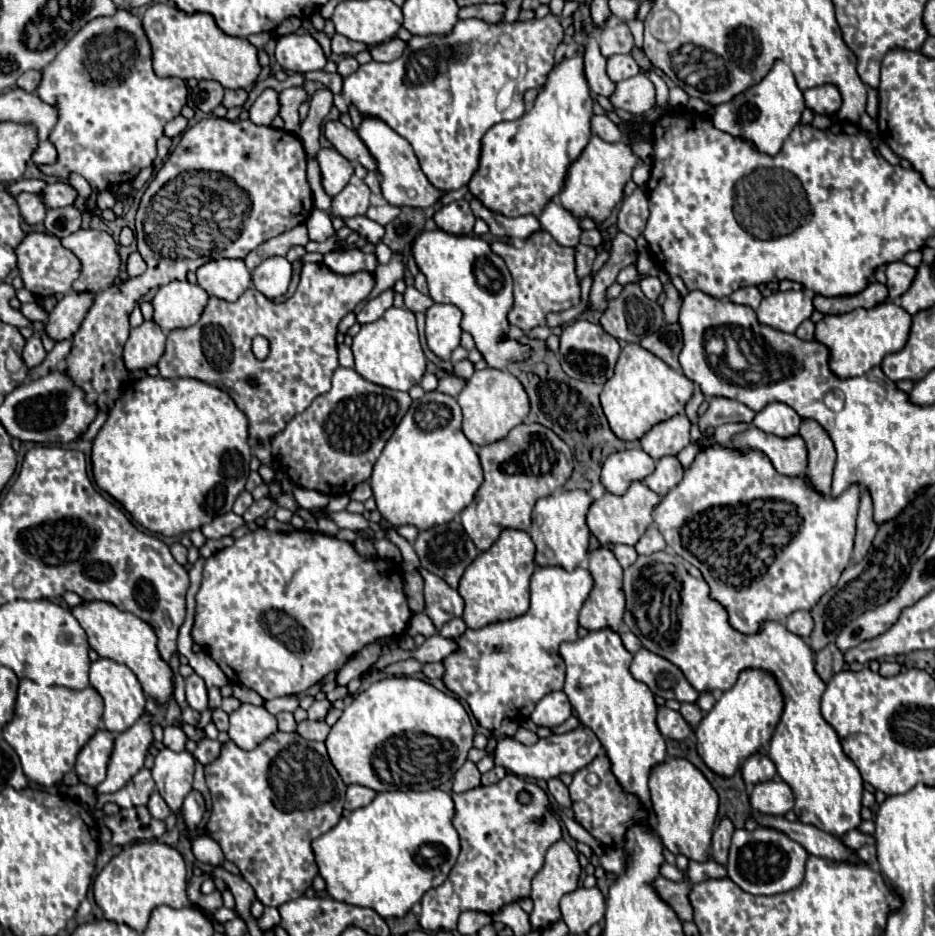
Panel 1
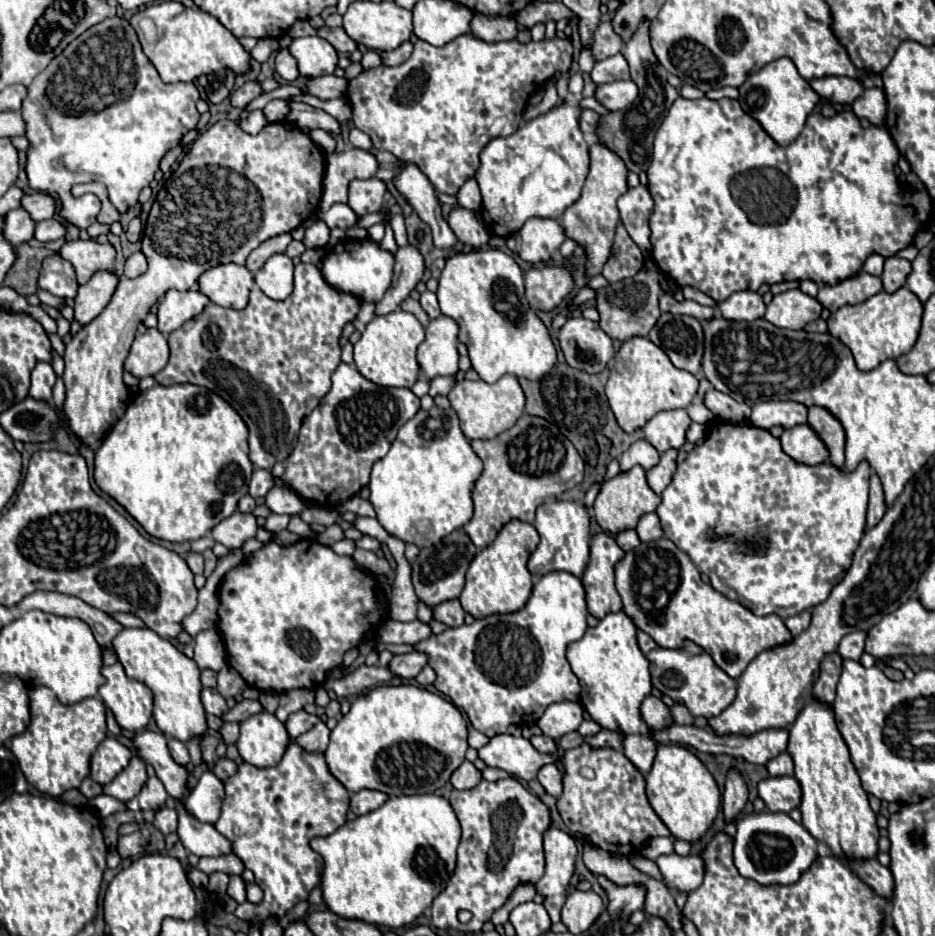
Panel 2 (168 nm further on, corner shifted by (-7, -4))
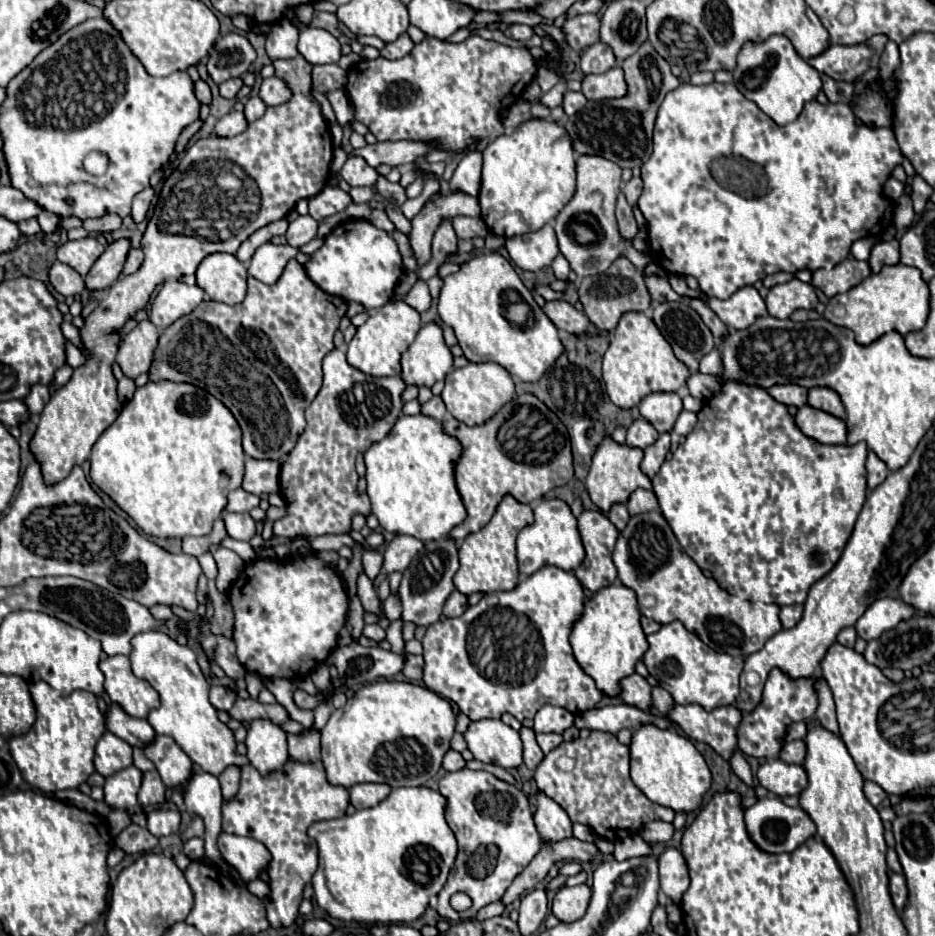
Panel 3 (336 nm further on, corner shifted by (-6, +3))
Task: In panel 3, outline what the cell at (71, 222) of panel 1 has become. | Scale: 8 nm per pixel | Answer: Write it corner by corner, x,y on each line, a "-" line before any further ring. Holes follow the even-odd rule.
28,219
28,221
18,223
18,229
20,229
20,233
26,235
26,237
32,237
32,235
38,235
38,233
40,233
40,225
38,225
36,219

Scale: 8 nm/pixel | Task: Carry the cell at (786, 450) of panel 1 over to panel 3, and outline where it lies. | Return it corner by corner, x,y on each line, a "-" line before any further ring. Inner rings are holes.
802,405
796,413
796,425
804,431
804,435
826,443
826,445
842,445
846,443
848,425
844,419
834,417
826,411
814,409
810,405

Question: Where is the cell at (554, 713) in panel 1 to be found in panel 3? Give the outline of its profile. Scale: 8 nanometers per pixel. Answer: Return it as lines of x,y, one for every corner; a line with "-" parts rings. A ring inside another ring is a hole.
544,705
534,717
536,733
564,733
572,725
574,725
574,715
554,705

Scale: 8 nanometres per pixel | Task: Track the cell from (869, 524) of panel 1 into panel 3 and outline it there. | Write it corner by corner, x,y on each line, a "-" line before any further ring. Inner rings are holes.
868,451
866,471
868,471
868,487
870,489
878,487
878,483
882,483
882,479
886,479
886,475
890,473
890,469
886,467
886,463
874,451

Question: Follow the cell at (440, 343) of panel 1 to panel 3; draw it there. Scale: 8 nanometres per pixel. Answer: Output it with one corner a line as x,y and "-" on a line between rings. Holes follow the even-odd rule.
436,323
424,325
414,343
402,353
400,379
406,385
432,387
452,369
452,353
442,339
442,327

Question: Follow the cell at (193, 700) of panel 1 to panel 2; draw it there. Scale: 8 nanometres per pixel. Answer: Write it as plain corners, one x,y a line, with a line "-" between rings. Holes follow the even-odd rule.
203,688
201,690
201,702
203,702
207,714
221,716
221,714
227,712
227,704
225,704
223,696
215,688

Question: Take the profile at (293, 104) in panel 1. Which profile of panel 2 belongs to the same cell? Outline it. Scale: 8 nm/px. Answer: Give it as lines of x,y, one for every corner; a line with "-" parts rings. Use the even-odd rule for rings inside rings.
271,100
263,108
263,112
265,112
265,116
267,116
269,122
281,122
291,112
291,106
289,106
289,100

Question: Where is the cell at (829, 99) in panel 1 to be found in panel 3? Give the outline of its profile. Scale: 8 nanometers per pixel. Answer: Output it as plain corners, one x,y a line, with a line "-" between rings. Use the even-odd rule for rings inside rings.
874,35
858,45
832,45
826,47
816,57
810,57
808,63
820,73
830,75
836,81
854,81
870,67
878,65
878,59
884,51
888,37

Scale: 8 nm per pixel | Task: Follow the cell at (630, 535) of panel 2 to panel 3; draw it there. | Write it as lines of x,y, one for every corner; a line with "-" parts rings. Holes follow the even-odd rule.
614,503
614,505
610,507
610,511
608,511
608,519
616,525
618,531
622,531
622,529
626,527
628,517
630,517
630,515
628,515
628,509
626,509
624,503

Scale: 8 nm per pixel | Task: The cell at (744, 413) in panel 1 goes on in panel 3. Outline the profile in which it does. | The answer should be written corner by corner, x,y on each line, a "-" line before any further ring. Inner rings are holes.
692,373
686,381
686,387
688,387
690,395
700,399
700,401
710,399
710,395
714,395
714,391
718,391
720,385
722,385
720,377
704,375
704,373

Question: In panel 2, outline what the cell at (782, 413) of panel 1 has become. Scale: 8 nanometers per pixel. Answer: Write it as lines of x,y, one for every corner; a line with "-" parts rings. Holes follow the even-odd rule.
761,402
753,406
749,422
763,430
773,426
781,426
787,430
799,424
807,424
807,408
799,402

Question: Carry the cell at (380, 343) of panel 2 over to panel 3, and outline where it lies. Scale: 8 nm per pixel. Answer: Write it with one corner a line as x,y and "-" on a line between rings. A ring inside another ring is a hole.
388,301
384,307
376,309
362,327
358,327
356,335
348,343
346,361
354,369
358,369
366,375
374,375
374,377
398,375
398,371
400,371
398,359
410,347
410,343
414,341
420,327
422,327
422,323
420,323
418,311
414,311
404,301

